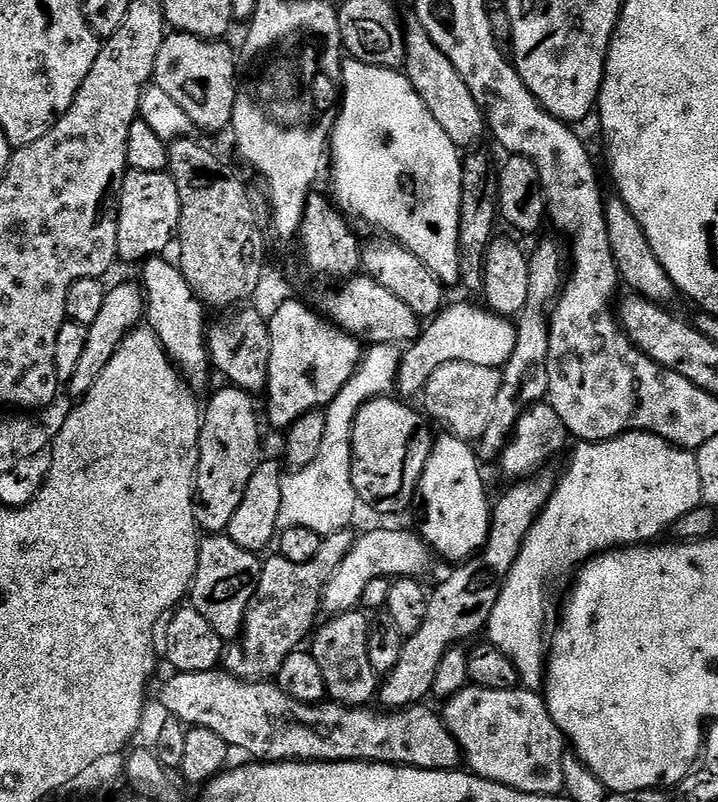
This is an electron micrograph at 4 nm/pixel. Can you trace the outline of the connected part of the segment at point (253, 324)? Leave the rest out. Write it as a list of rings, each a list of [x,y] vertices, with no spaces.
[[[248,308],[237,316],[224,314],[216,325],[207,329],[208,359],[211,367],[225,376],[227,383],[243,392],[263,393],[268,386],[270,370],[270,334],[267,319],[259,316],[254,309]]]

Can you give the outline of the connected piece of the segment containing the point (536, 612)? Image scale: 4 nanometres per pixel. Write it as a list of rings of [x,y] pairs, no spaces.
[[[625,432],[624,435],[615,436],[612,440],[580,442],[575,446],[577,447],[576,453],[573,454],[572,461],[569,462],[568,469],[564,472],[564,477],[559,477],[551,498],[546,502],[544,509],[540,511],[540,516],[534,522],[530,534],[526,534],[522,550],[518,554],[518,558],[514,562],[514,566],[510,570],[510,574],[506,578],[502,590],[498,594],[498,602],[494,602],[494,610],[490,614],[486,629],[487,639],[495,648],[502,650],[502,654],[506,654],[506,658],[510,658],[510,662],[514,662],[514,666],[518,670],[520,684],[530,692],[543,693],[546,688],[546,673],[548,670],[548,657],[550,655],[550,629],[553,627],[554,621],[558,616],[558,600],[556,604],[556,596],[552,593],[556,588],[556,583],[559,580],[566,579],[568,575],[569,579],[577,569],[587,564],[592,557],[599,556],[602,552],[610,552],[629,546],[644,546],[649,542],[655,541],[657,538],[660,538],[655,538],[655,536],[660,536],[663,532],[665,535],[671,529],[672,524],[678,522],[678,518],[682,518],[684,514],[690,514],[690,510],[701,507],[702,504],[698,462],[696,461],[695,451],[686,448],[677,448],[675,444],[670,444],[668,441],[663,440],[662,437],[657,436],[655,432]]]

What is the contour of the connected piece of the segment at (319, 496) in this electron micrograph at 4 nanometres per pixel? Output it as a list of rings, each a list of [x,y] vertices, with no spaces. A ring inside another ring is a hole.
[[[373,345],[361,357],[358,370],[325,409],[326,429],[321,449],[309,466],[295,469],[281,477],[282,503],[278,512],[278,530],[308,529],[321,537],[345,531],[359,509],[359,496],[352,480],[352,428],[356,414],[366,402],[389,396],[397,387],[401,349],[395,345]]]

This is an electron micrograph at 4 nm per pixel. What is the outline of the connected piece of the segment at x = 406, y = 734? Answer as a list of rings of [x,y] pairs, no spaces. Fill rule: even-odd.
[[[220,670],[215,672],[199,672],[198,674],[190,674],[189,672],[176,672],[172,674],[172,677],[165,682],[164,689],[160,692],[160,704],[168,711],[167,715],[171,719],[179,720],[185,726],[214,730],[214,734],[218,734],[218,738],[226,741],[228,747],[243,746],[244,749],[250,750],[252,757],[260,762],[339,762],[341,760],[359,760],[366,764],[394,764],[406,768],[421,768],[431,772],[451,772],[459,769],[462,764],[462,753],[458,742],[452,737],[447,726],[444,725],[443,719],[437,713],[435,716],[430,709],[424,708],[428,706],[413,706],[399,710],[379,710],[380,712],[375,712],[375,707],[372,706],[348,708],[344,704],[337,704],[335,702],[303,704],[294,698],[290,698],[290,694],[286,694],[282,689],[277,688],[275,683],[239,680],[238,677],[227,675]]]

